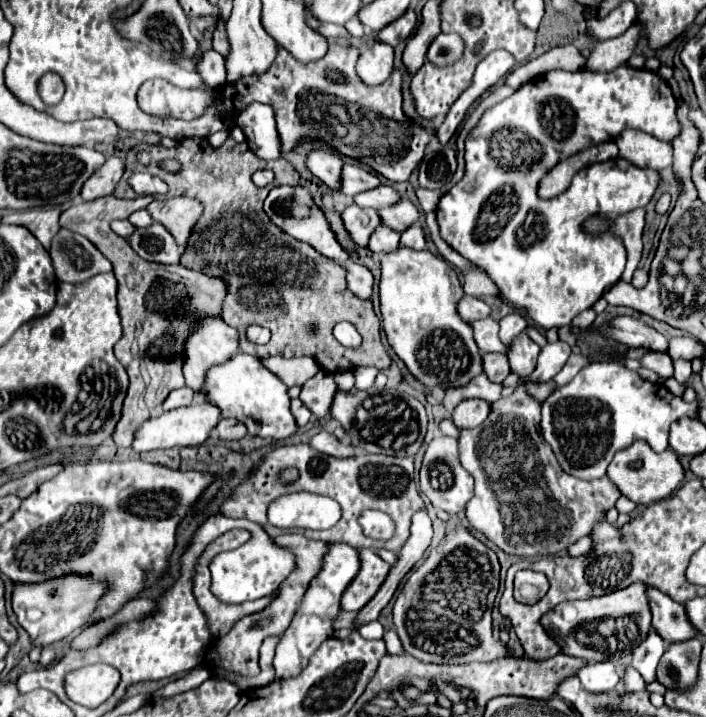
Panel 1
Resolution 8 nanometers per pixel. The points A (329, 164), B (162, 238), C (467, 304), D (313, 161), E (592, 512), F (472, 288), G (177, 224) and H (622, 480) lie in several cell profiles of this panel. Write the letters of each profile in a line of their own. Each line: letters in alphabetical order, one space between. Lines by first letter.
A D
B
C
E
F
G
H

